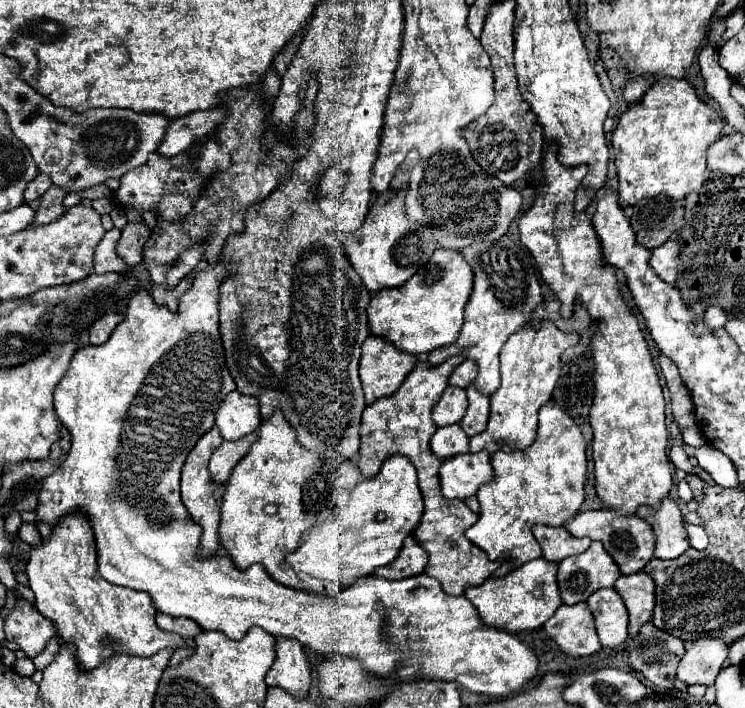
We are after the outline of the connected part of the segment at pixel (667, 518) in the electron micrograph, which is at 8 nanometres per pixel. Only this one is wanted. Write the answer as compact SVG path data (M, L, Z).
M665 497L659 507L639 507L637 515L645 519L655 533L653 555L657 559L677 559L689 549L689 541L683 531L683 515L673 499Z

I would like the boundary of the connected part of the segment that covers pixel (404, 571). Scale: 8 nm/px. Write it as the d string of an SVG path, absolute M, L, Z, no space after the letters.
M409 537L409 539L405 539L403 549L397 555L397 559L393 559L393 563L389 563L389 567L377 569L375 575L381 575L389 581L407 579L417 573L423 573L425 565L427 565L427 553L423 551L421 545L417 545L417 541L413 537Z

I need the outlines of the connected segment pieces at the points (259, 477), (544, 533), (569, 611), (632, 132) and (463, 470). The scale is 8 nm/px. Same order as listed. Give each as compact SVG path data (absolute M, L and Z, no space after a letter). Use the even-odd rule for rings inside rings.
M275 411L265 419L259 425L257 435L259 439L225 483L219 523L221 545L241 571L253 563L261 563L273 579L287 587L337 595L337 591L346 586L297 575L283 557L289 551L295 551L301 545L303 535L311 527L323 523L333 511L333 481L339 475L341 459L337 459L333 447L327 447L325 451L309 451L307 447L301 447L301 443L297 443L297 433L283 411ZM271 505L275 507L275 513L267 511Z
M535 525L533 535L543 549L543 557L547 561L563 561L565 557L579 555L589 549L589 537L573 537L565 527L549 527L549 525Z
M577 603L573 607L561 605L543 629L559 649L571 657L585 657L603 649L597 639L593 615L585 603Z
M659 79L619 119L611 137L619 177L619 205L667 195L673 201L699 191L705 181L705 151L721 135L719 113L705 105L685 79Z
M465 453L443 461L439 469L441 491L447 499L467 499L477 493L477 489L493 477L491 457L481 453Z

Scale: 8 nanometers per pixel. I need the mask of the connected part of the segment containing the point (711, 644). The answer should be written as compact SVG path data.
M703 637L699 641L687 643L687 651L679 661L677 679L687 685L713 687L713 679L727 659L727 653L729 645L725 645L721 639Z

